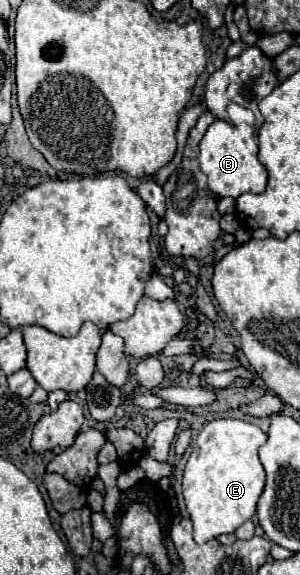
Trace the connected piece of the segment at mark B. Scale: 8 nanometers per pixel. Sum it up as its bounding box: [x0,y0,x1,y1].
[199,104,267,198]

